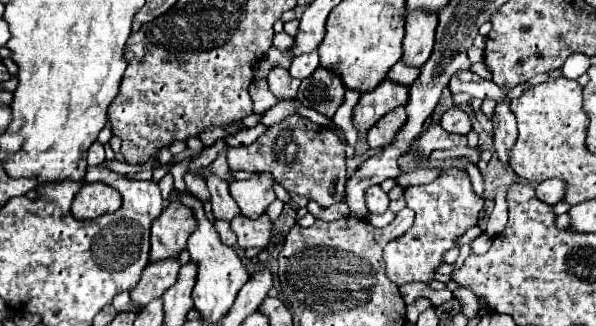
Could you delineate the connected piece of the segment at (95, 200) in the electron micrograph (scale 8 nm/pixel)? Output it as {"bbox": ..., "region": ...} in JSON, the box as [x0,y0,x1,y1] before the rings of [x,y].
{"bbox":[71,183,121,219],"region":[[[85,183],[75,195],[71,213],[77,219],[95,219],[105,213],[115,213],[121,207],[121,195],[117,189],[105,183]]]}

